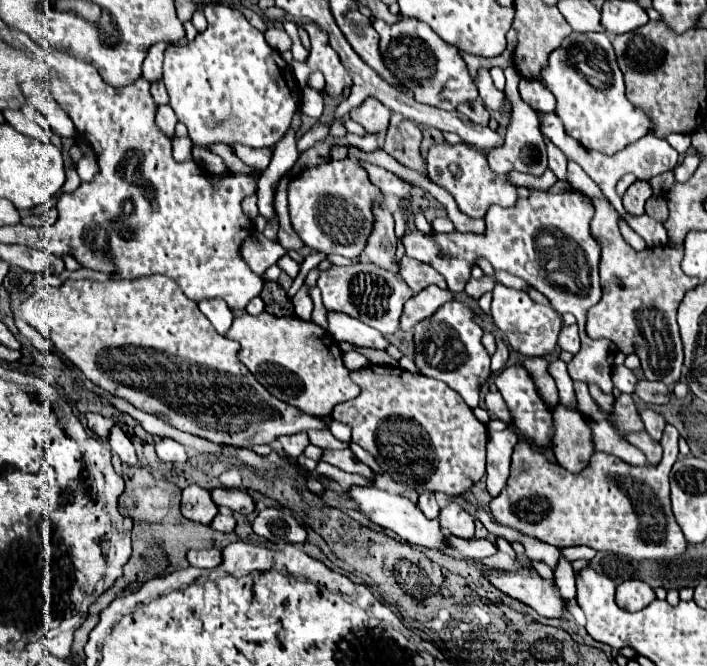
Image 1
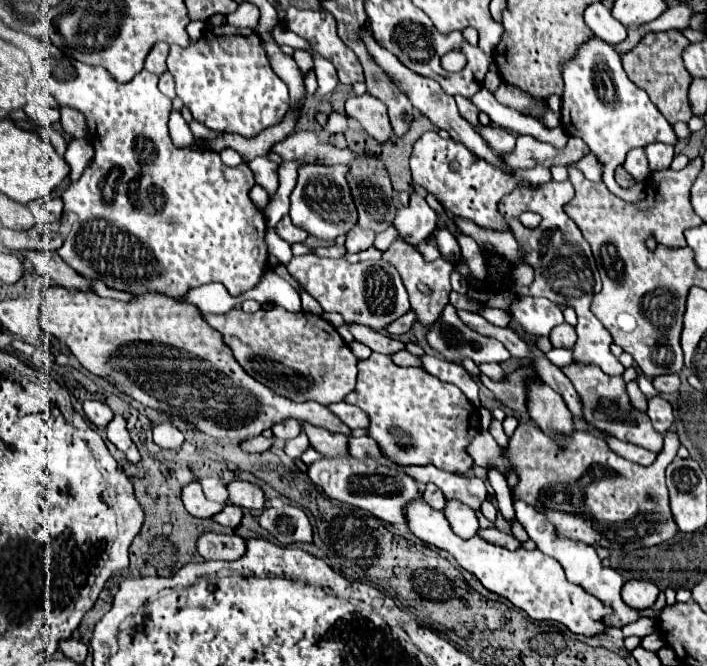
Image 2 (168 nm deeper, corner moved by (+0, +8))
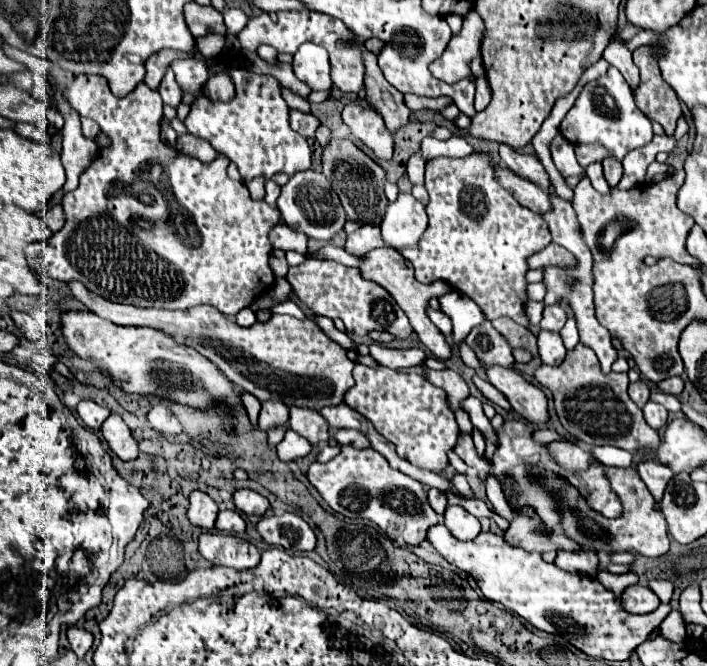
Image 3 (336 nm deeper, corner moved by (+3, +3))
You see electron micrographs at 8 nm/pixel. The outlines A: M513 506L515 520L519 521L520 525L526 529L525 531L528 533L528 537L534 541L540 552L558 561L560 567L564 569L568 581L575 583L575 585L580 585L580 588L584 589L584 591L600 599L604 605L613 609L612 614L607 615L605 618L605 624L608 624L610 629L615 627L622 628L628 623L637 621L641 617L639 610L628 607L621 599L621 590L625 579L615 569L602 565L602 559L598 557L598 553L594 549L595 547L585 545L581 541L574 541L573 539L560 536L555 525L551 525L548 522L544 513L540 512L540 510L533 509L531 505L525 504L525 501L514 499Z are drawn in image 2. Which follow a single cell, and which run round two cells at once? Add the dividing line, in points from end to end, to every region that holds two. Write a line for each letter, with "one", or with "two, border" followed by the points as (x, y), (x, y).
A: one

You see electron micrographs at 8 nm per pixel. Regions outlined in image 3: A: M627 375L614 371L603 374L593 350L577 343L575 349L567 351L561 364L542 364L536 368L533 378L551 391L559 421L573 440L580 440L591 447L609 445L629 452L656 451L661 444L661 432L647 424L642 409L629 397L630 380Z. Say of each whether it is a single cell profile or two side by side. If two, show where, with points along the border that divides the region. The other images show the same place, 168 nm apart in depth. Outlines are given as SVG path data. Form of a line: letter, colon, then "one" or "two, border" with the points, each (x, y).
A: one

